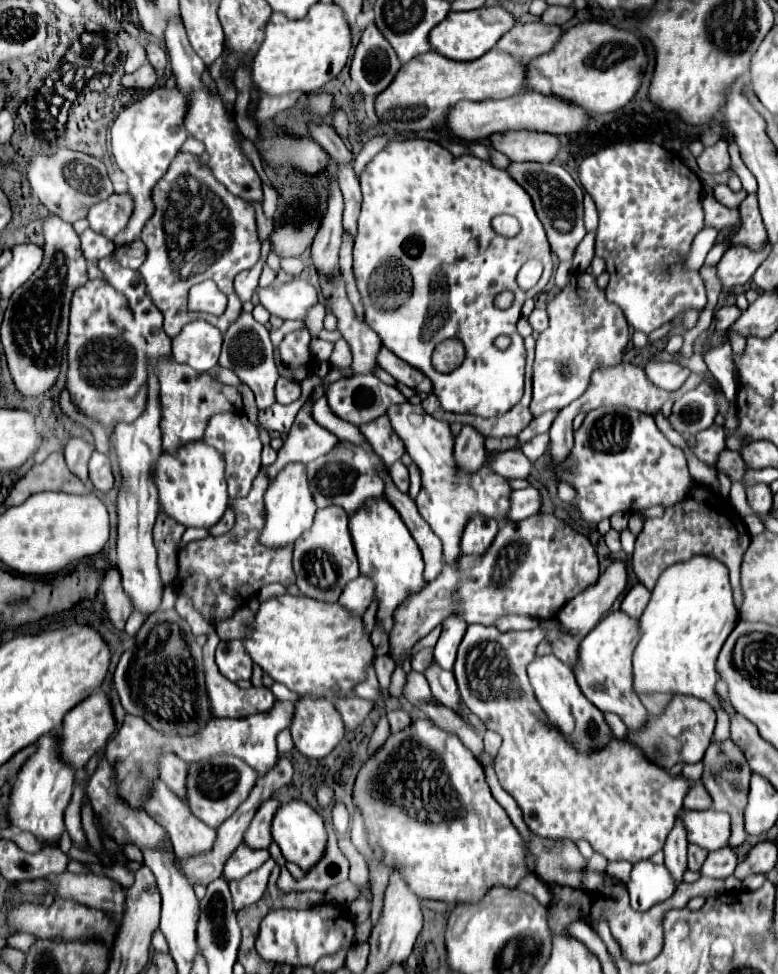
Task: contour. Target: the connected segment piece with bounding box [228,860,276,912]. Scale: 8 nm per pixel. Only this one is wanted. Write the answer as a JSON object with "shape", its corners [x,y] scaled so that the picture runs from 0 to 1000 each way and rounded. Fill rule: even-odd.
{"shape":[[[344,883],[332,893],[326,893],[319,899],[314,899],[311,903],[294,906],[293,909],[303,936],[312,931],[325,928],[337,920],[337,916],[342,916],[344,899],[347,899],[352,889],[355,887],[350,883]]]}

